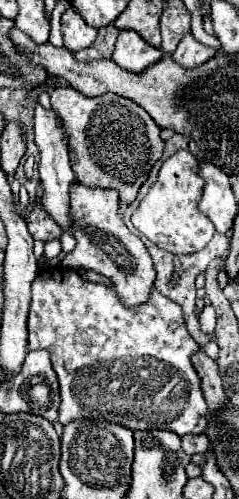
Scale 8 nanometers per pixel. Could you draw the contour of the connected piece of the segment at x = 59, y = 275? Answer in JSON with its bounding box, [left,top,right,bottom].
[27,266,206,436]

